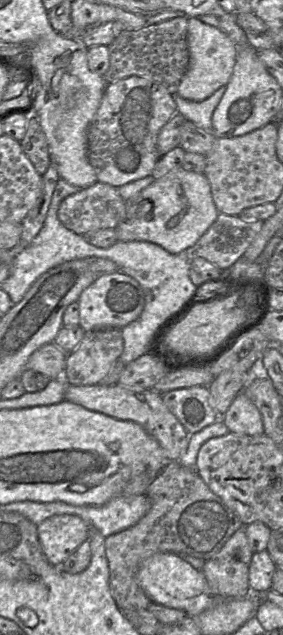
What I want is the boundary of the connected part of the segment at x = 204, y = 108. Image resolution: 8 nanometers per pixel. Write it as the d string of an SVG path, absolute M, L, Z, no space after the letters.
M222 86L210 97L202 101L191 101L182 98L178 94L172 95L177 104L177 113L182 114L187 120L192 121L198 127L212 133L212 115L225 91L226 86Z

